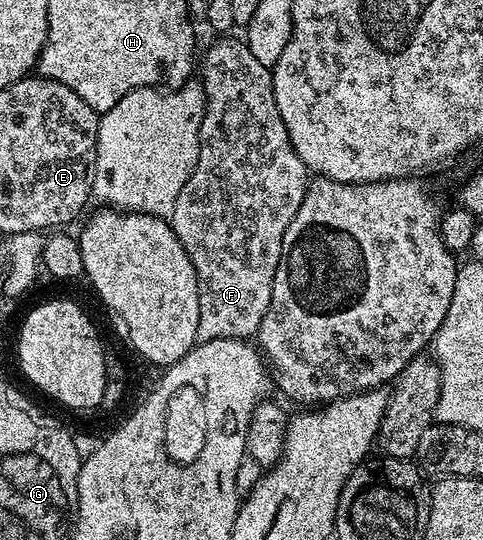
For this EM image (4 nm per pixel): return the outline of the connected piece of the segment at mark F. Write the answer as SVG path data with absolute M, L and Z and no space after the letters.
M221 35L217 42L205 53L205 58L199 61L199 84L205 91L205 114L199 127L199 151L197 161L193 165L193 173L187 179L183 191L179 191L179 199L175 199L175 211L171 224L179 243L183 243L183 251L191 259L197 276L199 287L199 331L198 342L214 341L215 339L235 339L244 341L256 338L257 329L263 323L263 315L267 315L267 307L271 307L271 287L275 287L275 271L279 271L279 255L283 251L283 235L287 227L291 227L291 219L299 211L305 198L307 188L307 170L303 159L295 151L291 139L287 135L287 127L279 115L279 107L275 105L273 90L273 74L270 66L259 63L255 55L245 46L244 40L233 38L233 35Z

